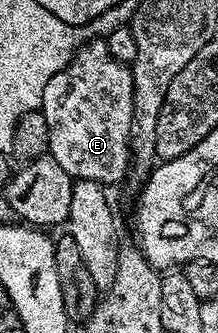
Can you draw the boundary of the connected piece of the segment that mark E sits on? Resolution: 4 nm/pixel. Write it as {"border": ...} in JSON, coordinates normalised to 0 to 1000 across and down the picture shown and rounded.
{"border":[[[390,120],[335,156],[321,189],[193,285],[183,327],[229,393],[220,459],[339,538],[445,544],[514,562],[596,520],[610,492],[606,366],[624,360],[606,210],[505,165],[491,120]]]}

